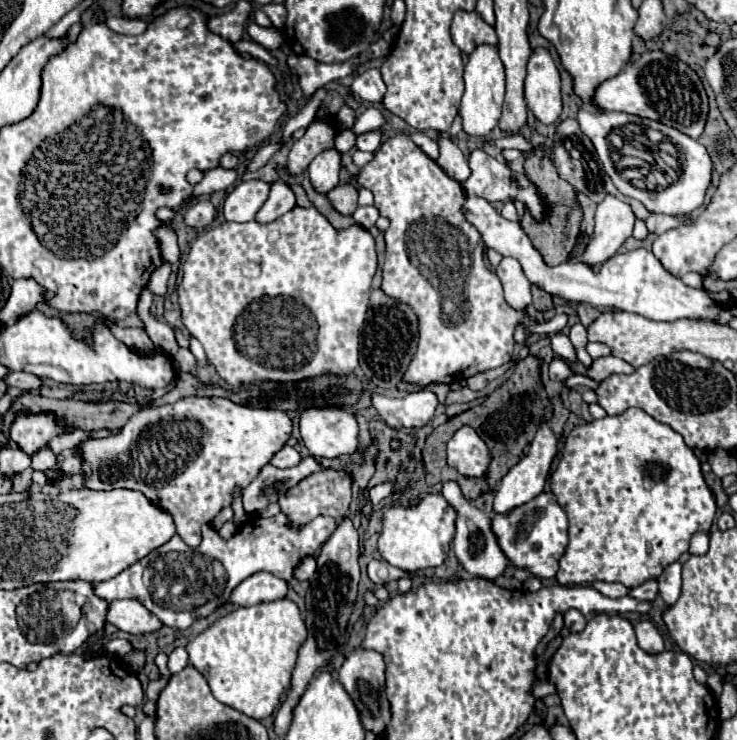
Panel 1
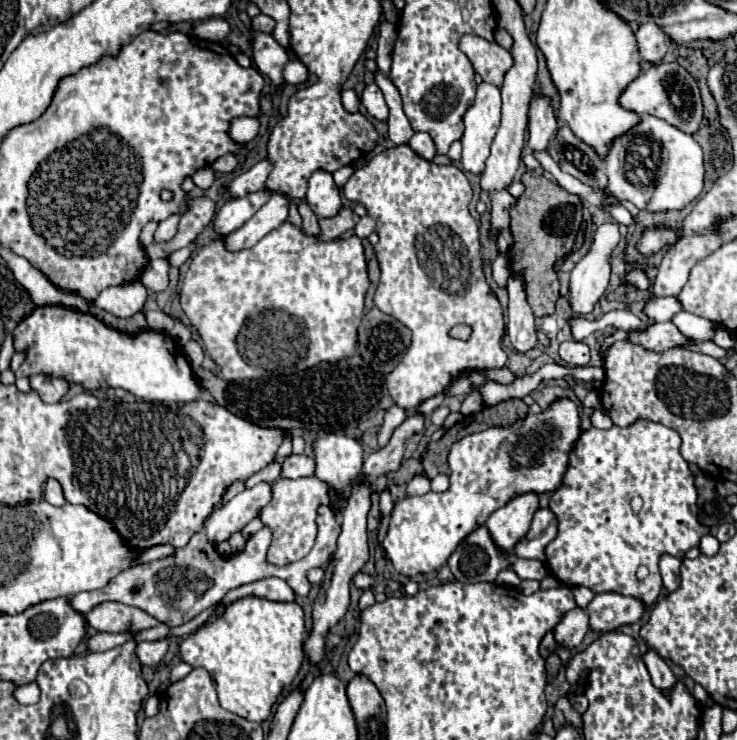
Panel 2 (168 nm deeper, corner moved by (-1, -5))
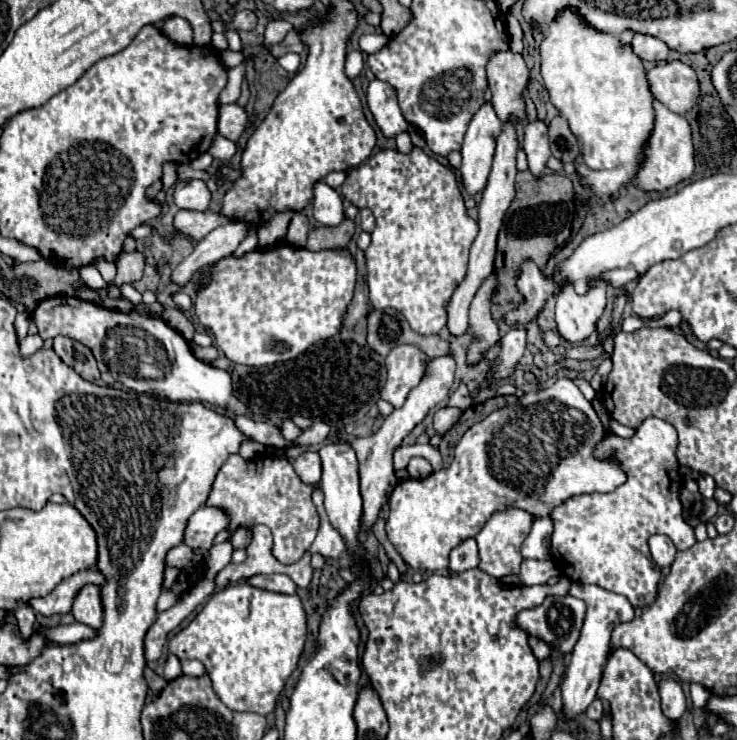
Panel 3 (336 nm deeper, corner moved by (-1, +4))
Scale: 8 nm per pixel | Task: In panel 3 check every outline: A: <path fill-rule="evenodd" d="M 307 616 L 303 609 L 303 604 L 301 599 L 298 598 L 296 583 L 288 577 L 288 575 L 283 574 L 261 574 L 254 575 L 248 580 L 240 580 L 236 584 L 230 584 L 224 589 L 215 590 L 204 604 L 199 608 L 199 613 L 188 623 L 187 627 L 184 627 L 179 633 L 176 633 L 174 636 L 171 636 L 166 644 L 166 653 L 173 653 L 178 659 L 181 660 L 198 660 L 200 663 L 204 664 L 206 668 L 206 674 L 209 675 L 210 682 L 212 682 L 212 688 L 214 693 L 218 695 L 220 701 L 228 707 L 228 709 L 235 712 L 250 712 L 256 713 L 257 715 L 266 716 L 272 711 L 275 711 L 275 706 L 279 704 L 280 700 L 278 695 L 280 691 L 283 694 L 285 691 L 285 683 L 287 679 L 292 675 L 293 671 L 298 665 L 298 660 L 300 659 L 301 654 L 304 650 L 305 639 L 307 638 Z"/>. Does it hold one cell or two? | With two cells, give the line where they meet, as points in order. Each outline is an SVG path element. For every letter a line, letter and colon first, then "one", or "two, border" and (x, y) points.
A: two, border (246, 581), (266, 590), (296, 594)

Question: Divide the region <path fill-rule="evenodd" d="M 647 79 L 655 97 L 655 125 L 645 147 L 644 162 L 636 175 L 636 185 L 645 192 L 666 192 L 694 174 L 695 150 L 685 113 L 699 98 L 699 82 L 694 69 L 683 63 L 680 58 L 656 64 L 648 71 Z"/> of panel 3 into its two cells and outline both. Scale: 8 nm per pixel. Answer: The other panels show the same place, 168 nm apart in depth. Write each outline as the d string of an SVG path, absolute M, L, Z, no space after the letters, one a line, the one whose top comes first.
M680 58L656 64L648 71L647 79L655 100L661 101L672 112L685 114L699 98L697 75Z
M653 101L655 125L645 147L645 159L636 175L636 185L647 192L666 192L681 181L690 179L695 169L695 150L691 128L685 114L668 109L661 101Z

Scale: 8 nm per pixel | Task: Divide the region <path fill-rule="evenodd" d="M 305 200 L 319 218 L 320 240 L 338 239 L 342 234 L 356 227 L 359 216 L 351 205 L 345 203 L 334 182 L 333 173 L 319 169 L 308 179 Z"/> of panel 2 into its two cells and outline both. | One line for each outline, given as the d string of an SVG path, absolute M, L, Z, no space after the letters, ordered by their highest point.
M319 169L308 179L305 200L319 219L337 214L345 204L341 188L334 182L333 173Z
M344 204L339 212L329 218L319 219L321 227L320 240L330 241L338 239L342 234L356 227L359 216L353 210L353 207Z

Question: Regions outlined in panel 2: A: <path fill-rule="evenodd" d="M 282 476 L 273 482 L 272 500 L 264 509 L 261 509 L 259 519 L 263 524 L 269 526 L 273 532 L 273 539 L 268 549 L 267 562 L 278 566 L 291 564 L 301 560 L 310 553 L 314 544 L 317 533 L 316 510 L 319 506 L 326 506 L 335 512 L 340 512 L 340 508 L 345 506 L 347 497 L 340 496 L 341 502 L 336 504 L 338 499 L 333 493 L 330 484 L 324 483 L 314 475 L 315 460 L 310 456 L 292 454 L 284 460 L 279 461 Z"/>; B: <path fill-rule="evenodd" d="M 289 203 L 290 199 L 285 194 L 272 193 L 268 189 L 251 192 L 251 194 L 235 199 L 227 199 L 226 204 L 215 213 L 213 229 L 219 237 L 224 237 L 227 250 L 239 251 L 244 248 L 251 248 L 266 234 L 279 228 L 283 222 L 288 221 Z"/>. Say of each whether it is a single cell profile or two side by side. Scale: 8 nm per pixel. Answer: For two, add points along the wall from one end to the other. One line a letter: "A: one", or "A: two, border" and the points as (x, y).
A: two, border (313, 475), (296, 478), (280, 477)
B: two, border (273, 193), (238, 229), (224, 237)

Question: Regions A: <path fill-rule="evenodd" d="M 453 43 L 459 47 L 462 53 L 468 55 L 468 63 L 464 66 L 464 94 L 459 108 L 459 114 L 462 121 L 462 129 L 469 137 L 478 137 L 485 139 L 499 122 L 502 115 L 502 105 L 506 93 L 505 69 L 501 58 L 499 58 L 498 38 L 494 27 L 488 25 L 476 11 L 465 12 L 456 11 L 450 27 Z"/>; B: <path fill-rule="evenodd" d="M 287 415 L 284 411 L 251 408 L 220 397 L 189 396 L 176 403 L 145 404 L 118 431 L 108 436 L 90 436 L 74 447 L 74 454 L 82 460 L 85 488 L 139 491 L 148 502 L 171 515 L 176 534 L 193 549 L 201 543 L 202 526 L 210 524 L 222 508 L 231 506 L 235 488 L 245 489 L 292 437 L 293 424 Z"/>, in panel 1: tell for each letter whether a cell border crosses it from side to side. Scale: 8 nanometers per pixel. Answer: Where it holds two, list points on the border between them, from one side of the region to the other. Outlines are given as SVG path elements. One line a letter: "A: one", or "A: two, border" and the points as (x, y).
A: two, border (497, 46), (483, 43), (478, 45), (468, 55)
B: one

